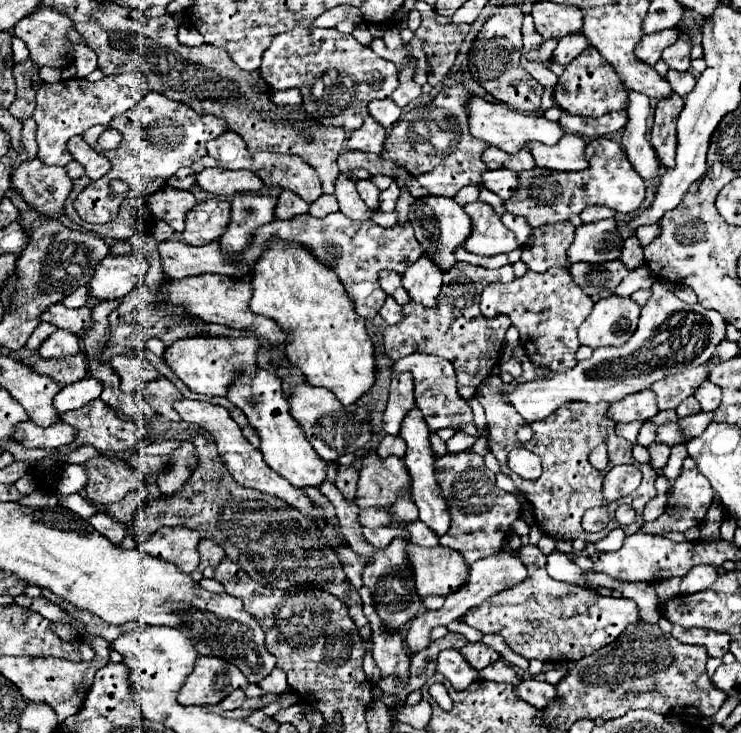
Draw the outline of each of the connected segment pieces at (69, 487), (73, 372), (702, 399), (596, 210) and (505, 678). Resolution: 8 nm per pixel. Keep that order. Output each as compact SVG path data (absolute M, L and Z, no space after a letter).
M69 464L63 468L59 480L57 480L57 494L73 494L73 492L81 492L87 484L87 474L83 470L83 466L79 464Z
M77 352L73 356L63 356L61 360L41 360L39 358L33 364L33 370L45 376L51 376L61 386L67 386L87 376L87 362L85 362L85 354Z
M705 380L693 396L701 404L703 412L713 412L721 404L721 388L717 388L715 384L711 384L709 380Z
M587 206L579 216L581 216L583 224L591 224L591 222L599 222L599 220L615 216L615 212L611 208L605 208L605 206Z
M497 660L497 662L489 664L487 668L483 668L479 672L479 676L483 680L493 680L493 682L507 682L507 684L519 684L521 682L515 668L511 664L507 664L505 660Z

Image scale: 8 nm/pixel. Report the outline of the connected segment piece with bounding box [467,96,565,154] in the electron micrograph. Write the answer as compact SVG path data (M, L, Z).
M473 96L467 104L469 108L469 126L471 126L471 134L475 138L481 138L485 142L489 142L491 146L497 146L509 154L519 152L521 148L525 148L527 142L543 142L543 144L557 144L557 140L561 140L561 136L565 134L565 130L561 128L559 122L551 122L545 116L535 116L535 114L523 114L517 110L511 110L505 104L491 104L485 102L479 96Z

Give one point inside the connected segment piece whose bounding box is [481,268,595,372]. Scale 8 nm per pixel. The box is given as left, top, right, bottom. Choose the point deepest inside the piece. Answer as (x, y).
(547, 308)

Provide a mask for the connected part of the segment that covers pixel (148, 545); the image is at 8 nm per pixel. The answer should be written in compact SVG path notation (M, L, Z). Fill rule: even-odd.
M183 526L159 528L149 540L143 542L143 550L155 558L173 562L181 572L191 574L199 566L199 532Z

